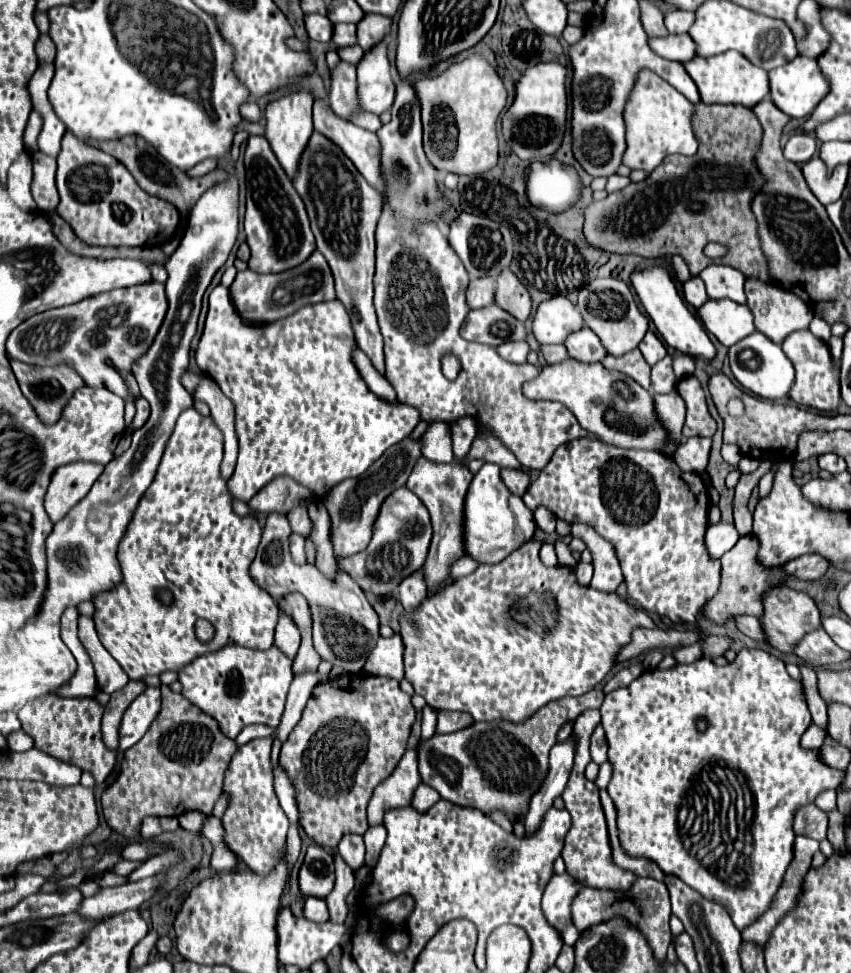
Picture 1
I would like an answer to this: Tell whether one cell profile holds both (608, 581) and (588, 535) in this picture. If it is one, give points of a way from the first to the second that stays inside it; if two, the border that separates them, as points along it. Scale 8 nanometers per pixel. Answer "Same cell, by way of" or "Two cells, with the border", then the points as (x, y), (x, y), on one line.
Same cell, by way of (599, 566)

